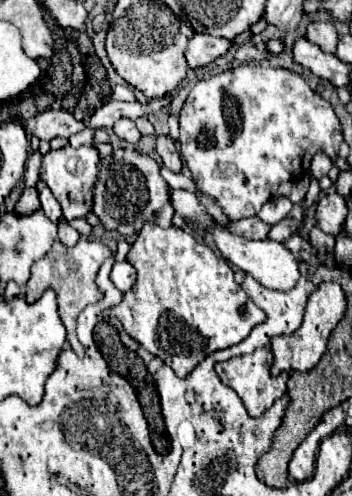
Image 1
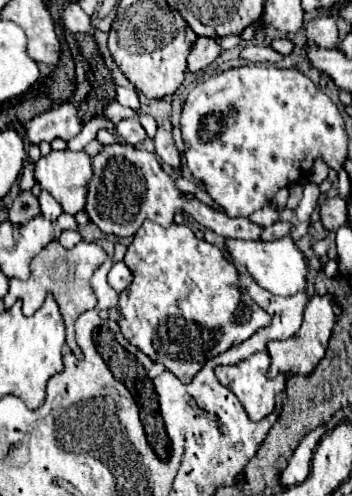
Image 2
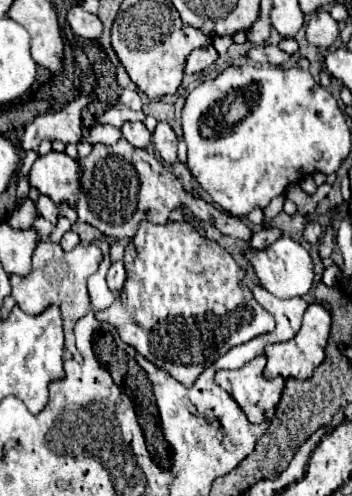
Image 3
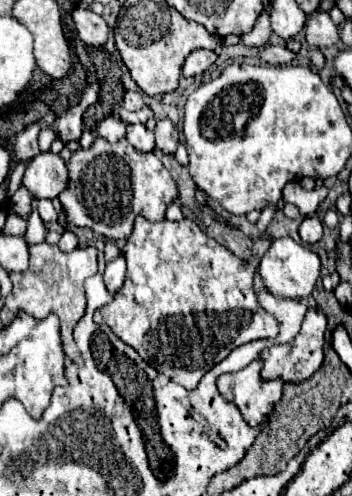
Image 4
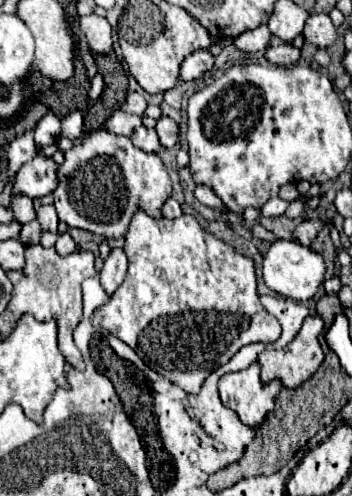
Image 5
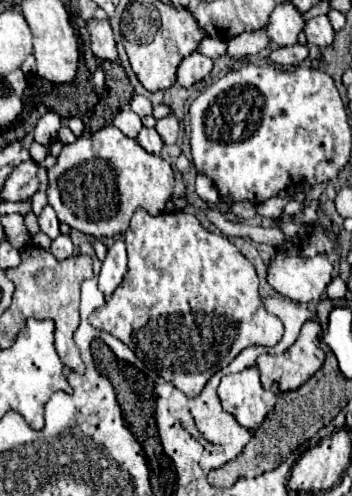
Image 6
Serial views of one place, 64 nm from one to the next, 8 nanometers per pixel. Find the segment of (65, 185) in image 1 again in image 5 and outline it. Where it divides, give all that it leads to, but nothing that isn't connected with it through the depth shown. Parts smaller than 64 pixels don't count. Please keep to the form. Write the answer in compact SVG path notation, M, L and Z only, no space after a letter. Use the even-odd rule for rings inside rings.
M36 156L16 172L12 184L12 196L24 194L28 198L36 198L50 194L58 184L56 168L58 164L52 158Z

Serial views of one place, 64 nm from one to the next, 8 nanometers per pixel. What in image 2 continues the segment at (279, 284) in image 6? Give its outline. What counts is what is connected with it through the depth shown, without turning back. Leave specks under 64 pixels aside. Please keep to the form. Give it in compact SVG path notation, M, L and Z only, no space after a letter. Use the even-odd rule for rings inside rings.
M284 236L274 242L246 242L246 240L226 240L226 250L228 254L244 264L252 278L266 288L268 292L276 296L294 296L296 292L306 290L308 284L308 260L300 252L300 248L292 242L290 236Z

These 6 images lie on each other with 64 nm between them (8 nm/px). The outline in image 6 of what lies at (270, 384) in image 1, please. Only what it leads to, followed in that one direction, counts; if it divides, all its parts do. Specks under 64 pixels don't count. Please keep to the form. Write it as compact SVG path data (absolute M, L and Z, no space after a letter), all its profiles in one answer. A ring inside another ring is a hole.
M252 366L244 372L224 376L218 386L218 396L222 408L232 414L238 424L248 430L256 430L266 418L266 414L274 408L278 390L264 390L260 386L258 368Z

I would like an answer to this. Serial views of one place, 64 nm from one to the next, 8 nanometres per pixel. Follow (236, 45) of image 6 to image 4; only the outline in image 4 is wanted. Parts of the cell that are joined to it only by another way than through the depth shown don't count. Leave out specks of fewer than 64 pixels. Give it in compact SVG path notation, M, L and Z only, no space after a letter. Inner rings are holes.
M266 2L266 8L264 8L262 16L258 18L256 26L248 34L242 34L240 36L240 40L242 40L244 46L254 46L254 48L264 48L266 46L266 42L268 42L268 38L272 34L268 14L270 14L270 2Z

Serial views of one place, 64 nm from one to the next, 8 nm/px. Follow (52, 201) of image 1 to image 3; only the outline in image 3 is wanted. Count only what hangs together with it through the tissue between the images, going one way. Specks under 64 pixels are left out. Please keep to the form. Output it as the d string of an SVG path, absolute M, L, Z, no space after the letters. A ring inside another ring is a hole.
M40 196L38 202L36 202L36 210L40 216L44 216L46 220L50 220L52 224L56 224L56 218L58 218L58 210L56 210L56 204L48 198L48 196Z

